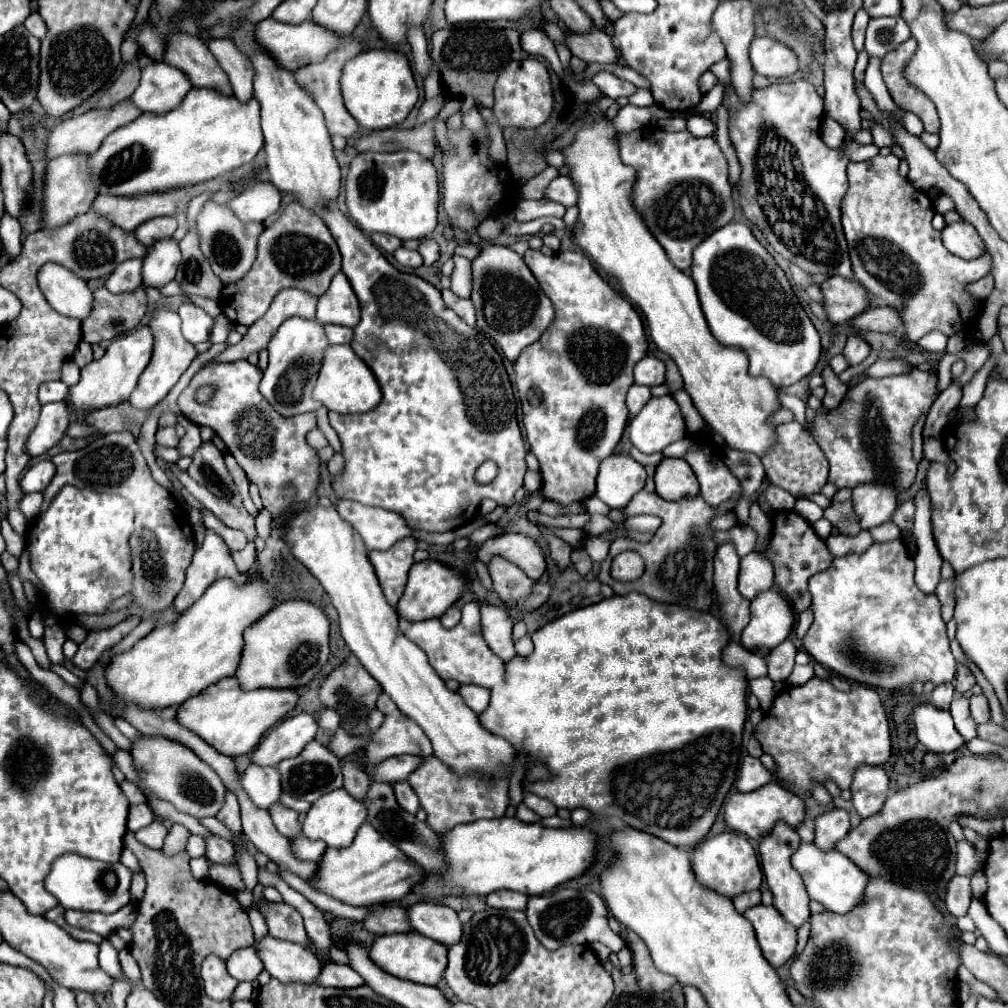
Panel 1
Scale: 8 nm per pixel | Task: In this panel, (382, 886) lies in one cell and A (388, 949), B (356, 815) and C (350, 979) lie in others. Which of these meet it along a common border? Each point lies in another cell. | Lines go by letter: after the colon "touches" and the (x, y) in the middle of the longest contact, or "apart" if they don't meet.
A: apart
B: touches (353, 839)
C: apart

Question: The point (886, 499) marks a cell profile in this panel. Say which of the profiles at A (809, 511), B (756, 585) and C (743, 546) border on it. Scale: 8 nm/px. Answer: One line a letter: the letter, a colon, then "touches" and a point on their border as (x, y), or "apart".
A: apart
B: apart
C: apart

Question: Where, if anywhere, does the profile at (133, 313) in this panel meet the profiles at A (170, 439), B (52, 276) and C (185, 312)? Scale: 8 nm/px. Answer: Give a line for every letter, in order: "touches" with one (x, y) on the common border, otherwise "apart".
A: apart
B: touches (91, 307)
C: apart

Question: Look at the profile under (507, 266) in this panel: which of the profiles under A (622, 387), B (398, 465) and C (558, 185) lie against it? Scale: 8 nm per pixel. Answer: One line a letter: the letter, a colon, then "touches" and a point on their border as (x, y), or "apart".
A: touches (549, 300)
B: touches (490, 340)
C: apart

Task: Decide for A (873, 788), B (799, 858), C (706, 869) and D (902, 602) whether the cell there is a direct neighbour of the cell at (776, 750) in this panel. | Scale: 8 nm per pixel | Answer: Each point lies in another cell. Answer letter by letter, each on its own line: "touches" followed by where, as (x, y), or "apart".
A: touches (860, 764)
B: apart
C: apart
D: touches (864, 684)

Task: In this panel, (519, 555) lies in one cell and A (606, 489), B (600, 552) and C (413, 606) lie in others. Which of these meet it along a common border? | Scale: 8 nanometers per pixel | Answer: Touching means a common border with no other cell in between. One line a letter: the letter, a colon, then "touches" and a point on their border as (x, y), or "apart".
A: apart
B: apart
C: apart

